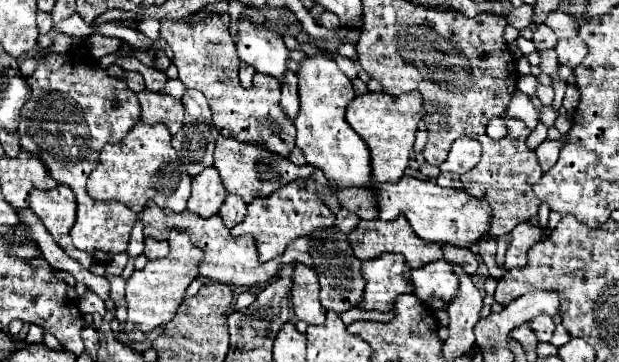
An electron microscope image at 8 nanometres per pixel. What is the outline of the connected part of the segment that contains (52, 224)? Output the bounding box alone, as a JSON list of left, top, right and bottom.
[30,184,92,268]

